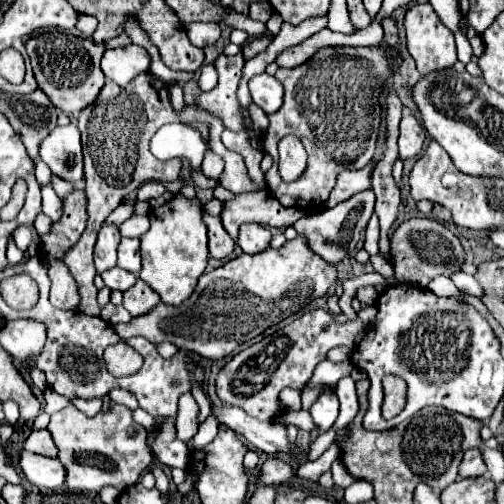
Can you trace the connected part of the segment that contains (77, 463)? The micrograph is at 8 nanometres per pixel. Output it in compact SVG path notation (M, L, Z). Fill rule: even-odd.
M112 403L108 415L98 413L96 417L86 417L76 407L66 407L52 413L48 431L58 447L58 459L66 467L66 487L74 491L98 493L106 485L124 491L126 487L138 483L140 473L152 461L148 431L134 423L132 411L124 405Z

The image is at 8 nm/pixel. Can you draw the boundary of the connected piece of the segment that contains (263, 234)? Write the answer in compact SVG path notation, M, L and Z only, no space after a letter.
M246 223L240 227L240 237L238 237L238 245L242 247L244 253L248 255L256 255L262 253L270 247L272 241L272 233L270 229L258 225L258 223Z

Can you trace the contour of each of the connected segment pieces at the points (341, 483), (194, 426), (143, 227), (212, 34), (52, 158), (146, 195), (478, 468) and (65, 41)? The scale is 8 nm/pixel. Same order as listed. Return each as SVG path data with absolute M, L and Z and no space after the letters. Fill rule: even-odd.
M336 459L334 463L332 463L332 467L330 467L330 471L332 471L332 477L334 477L334 483L338 485L338 487L342 487L342 489L346 489L346 487L350 487L352 483L356 483L358 479L352 476L344 465L342 465L342 461L340 459Z
M192 393L180 395L178 405L178 419L176 419L176 431L178 439L187 443L198 431L198 403L192 397Z
M134 215L120 225L120 235L122 237L140 237L148 231L148 225L150 225L148 215Z
M190 23L186 33L194 45L214 45L220 39L218 23Z
M76 123L56 127L40 143L40 159L50 167L52 175L58 175L70 183L84 179L80 131Z
M146 183L146 185L142 185L140 189L138 189L138 193L136 193L136 197L138 197L138 201L150 201L150 199L156 199L156 197L160 197L164 193L164 185L162 183Z
M468 449L460 463L460 477L480 477L486 473L486 463L482 461L480 449Z
M48 29L46 33L32 37L26 43L26 51L32 61L34 77L54 107L64 113L78 115L82 109L86 109L86 105L92 105L92 101L96 101L104 85L104 73L100 69L104 45L94 43L90 37L72 35L62 29Z

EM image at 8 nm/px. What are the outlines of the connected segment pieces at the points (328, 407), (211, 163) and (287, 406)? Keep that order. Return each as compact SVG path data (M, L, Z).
M324 387L322 389L322 393L318 395L310 413L312 413L314 423L318 425L318 429L312 431L312 439L316 439L324 431L328 431L332 427L332 423L336 421L336 417L338 417L338 399L334 395L334 387Z
M206 151L204 163L202 163L202 173L210 179L218 179L222 169L224 169L224 161L218 155L214 155L212 151Z
M284 389L280 393L280 407L282 407L282 415L286 411L300 411L300 391Z

